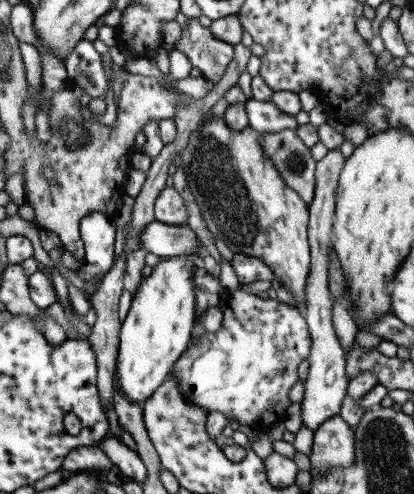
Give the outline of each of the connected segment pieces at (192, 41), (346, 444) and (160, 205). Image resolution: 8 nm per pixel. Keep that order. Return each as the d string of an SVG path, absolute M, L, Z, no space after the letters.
M187 17L187 25L181 28L180 37L173 48L185 54L191 67L213 83L223 76L225 68L233 60L233 45L217 40L209 27L203 27L197 19Z
M339 415L327 418L313 432L309 458L310 472L327 476L333 468L347 470L355 458L354 430Z
M165 187L157 195L153 206L153 218L166 225L183 225L187 216L185 202L173 187Z

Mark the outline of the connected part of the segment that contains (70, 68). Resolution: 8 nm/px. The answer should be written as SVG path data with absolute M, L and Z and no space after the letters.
M81 39L65 59L64 66L66 77L82 90L85 100L97 96L104 99L109 87L101 67L101 56L93 49L92 43Z

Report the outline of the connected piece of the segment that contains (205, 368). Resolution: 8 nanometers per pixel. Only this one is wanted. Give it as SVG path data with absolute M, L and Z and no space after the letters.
M241 288L223 290L221 292L221 299L217 304L222 314L222 320L220 327L215 332L203 332L196 338L196 341L190 339L187 348L180 354L180 357L172 364L171 372L169 376L176 378L178 389L181 396L185 396L185 401L195 405L195 407L203 408L203 411L207 411L207 414L217 411L217 413L223 414L223 417L229 421L229 419L235 419L238 425L249 426L250 429L257 433L268 433L272 426L279 423L284 423L287 419L287 407L291 406L291 401L287 398L290 386L298 380L297 367L301 360L305 359L310 351L310 338L308 328L303 316L300 314L295 306L291 304L283 304L276 301L276 299L261 299L257 295L251 295L243 291Z

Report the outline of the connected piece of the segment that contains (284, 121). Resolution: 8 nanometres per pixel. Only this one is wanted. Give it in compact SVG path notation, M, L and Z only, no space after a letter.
M247 100L248 127L259 132L279 132L296 128L294 116L281 112L270 100Z

